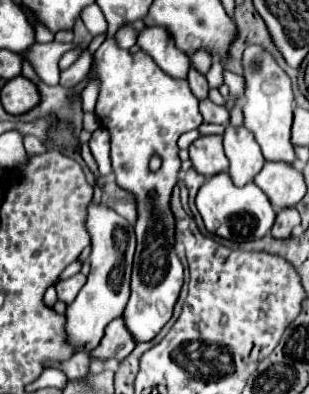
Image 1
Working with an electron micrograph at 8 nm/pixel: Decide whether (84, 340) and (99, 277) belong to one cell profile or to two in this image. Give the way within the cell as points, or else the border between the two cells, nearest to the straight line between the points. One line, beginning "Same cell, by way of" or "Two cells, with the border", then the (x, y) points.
Same cell, by way of (97, 309)

